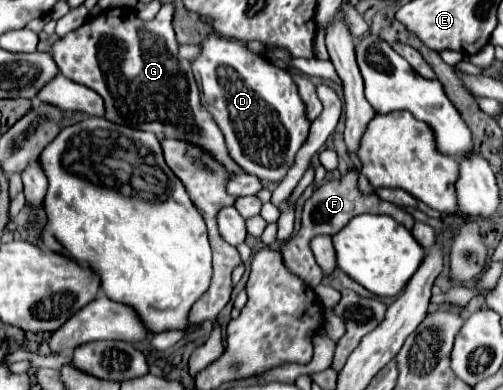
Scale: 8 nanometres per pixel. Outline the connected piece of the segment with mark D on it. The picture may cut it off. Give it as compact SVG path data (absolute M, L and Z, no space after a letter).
M211 34L201 42L203 54L193 62L193 72L199 78L203 104L219 124L229 156L249 174L257 174L265 182L279 182L293 164L301 142L309 134L305 104L297 92L293 78L253 54L243 42Z

